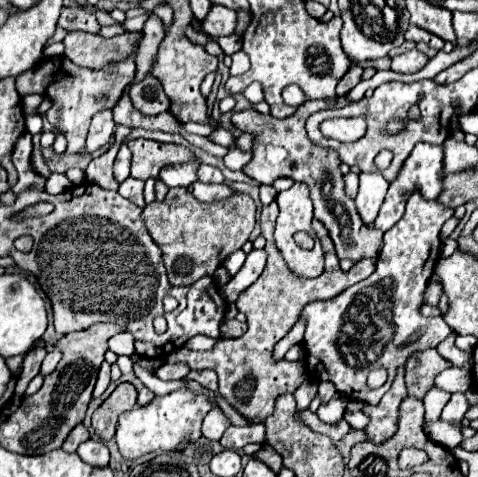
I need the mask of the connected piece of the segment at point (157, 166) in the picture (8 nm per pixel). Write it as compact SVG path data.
M130 140L128 148L132 150L132 176L140 180L156 180L156 200L166 198L168 186L160 182L158 172L168 164L182 164L192 160L192 152L180 144L160 144L154 140Z

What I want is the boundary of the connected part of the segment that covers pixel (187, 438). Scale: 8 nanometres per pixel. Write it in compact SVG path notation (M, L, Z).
M174 390L166 396L156 396L146 406L136 406L134 410L124 412L118 418L116 442L124 458L134 460L154 450L184 450L188 444L194 444L202 434L200 426L204 416L210 412L212 402L206 394L192 390Z

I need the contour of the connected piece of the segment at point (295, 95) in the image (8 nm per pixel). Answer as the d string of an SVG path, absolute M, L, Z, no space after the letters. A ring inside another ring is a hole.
M296 84L286 86L286 88L282 90L282 96L284 96L284 102L286 102L286 104L290 104L290 106L300 106L300 104L306 100L304 92L302 92Z

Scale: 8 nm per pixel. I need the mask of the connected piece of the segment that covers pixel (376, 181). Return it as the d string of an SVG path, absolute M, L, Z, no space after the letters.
M360 174L360 190L356 196L358 212L364 220L364 224L372 224L380 212L380 206L384 202L388 190L388 182L382 174Z

